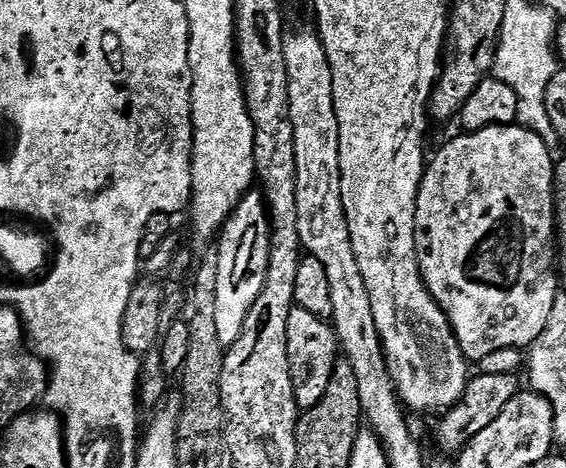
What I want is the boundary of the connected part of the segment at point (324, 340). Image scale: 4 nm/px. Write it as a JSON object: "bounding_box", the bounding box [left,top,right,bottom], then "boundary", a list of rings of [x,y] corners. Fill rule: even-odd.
{"bounding_box":[288,307,341,409],"boundary":[[[293,307],[288,319],[288,361],[297,409],[316,408],[318,402],[322,402],[341,356],[341,342],[333,325],[325,317],[315,316],[310,310]]]}

